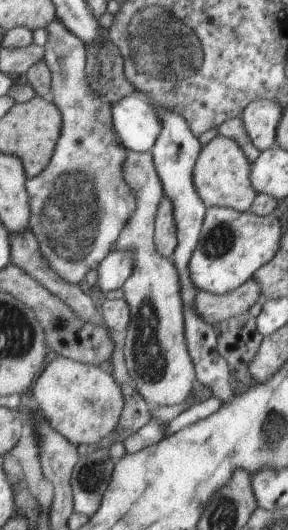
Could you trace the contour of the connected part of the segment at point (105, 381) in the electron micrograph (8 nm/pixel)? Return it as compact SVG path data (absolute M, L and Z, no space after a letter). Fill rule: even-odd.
M58 355L53 358L31 390L38 410L66 440L80 444L98 444L120 420L124 406L122 392L114 378L98 365L81 363Z

